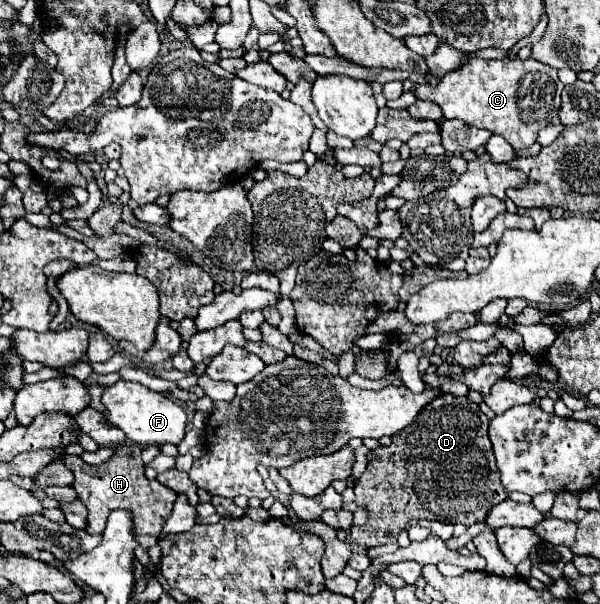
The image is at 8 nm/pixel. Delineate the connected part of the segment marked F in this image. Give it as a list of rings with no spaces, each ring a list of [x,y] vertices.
[[[118,379],[114,385],[104,389],[102,405],[106,407],[102,417],[110,425],[124,431],[126,439],[136,445],[164,445],[164,443],[178,445],[184,439],[184,427],[188,421],[184,407],[164,397],[162,393],[150,391],[140,383],[128,383]]]

